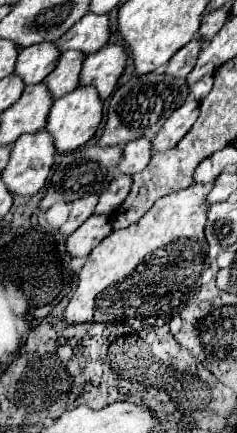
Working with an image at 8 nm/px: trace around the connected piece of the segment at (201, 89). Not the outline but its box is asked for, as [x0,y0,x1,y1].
[192,75,212,101]

